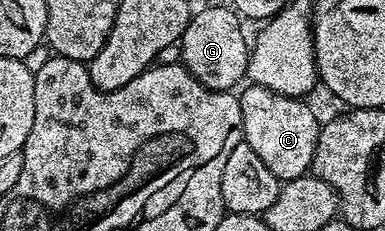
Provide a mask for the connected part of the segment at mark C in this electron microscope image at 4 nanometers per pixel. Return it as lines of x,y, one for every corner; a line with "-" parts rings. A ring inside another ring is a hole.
245,86
245,90
238,94
244,141
250,148
254,148
254,153
262,159
262,164
266,164
266,168
270,168
270,172
274,172
281,183
305,177
312,168
321,124
314,120
313,113
304,100
267,90
265,86

